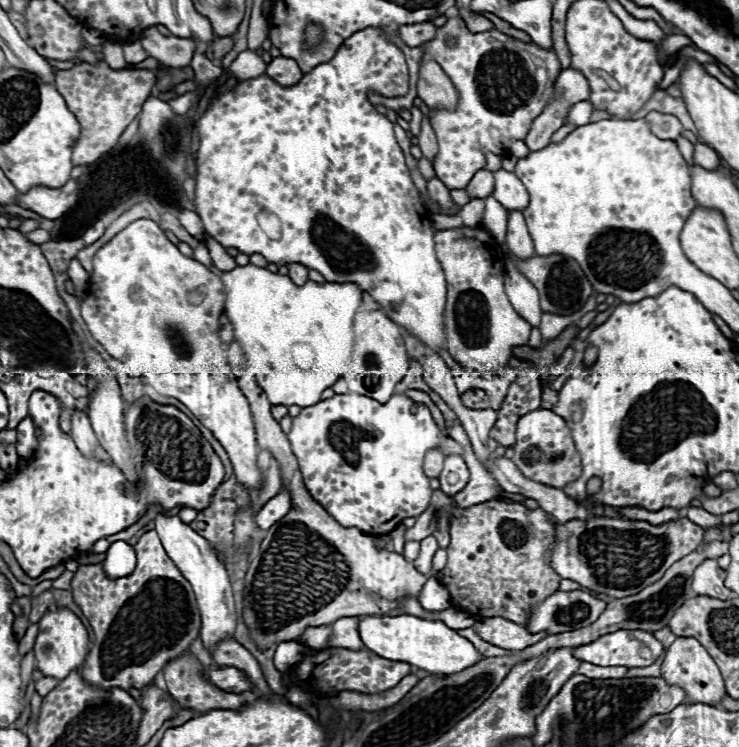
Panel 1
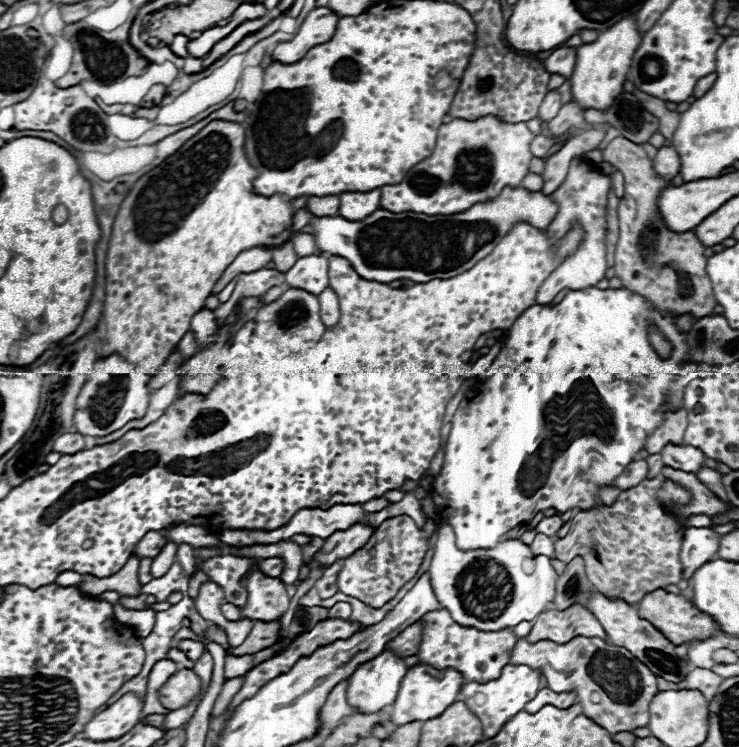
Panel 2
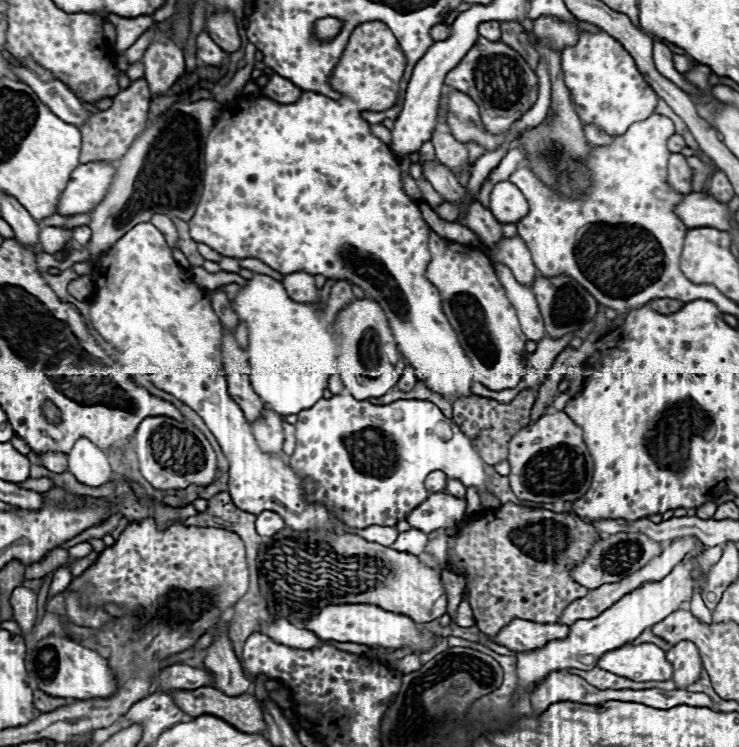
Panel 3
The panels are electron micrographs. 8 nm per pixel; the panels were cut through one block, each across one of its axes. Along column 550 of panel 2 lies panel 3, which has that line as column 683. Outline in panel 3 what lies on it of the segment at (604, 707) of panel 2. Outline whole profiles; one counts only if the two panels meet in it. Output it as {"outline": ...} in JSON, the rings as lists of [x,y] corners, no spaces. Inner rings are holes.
{"outline":[[[680,642],[666,652],[668,662],[672,664],[672,682],[676,688],[688,688],[690,684],[700,680],[702,660],[698,648],[692,642]]]}

